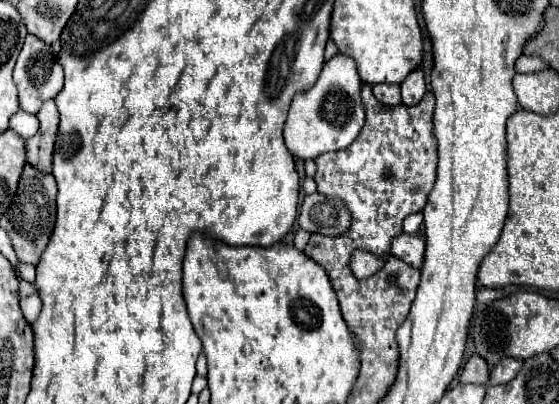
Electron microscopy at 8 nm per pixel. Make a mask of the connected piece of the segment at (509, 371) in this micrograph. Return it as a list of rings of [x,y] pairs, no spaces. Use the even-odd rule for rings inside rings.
[[[505,357],[503,361],[499,361],[499,365],[495,365],[491,369],[491,385],[501,385],[501,383],[509,383],[521,369],[523,361],[513,359],[513,357]]]

